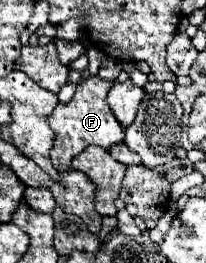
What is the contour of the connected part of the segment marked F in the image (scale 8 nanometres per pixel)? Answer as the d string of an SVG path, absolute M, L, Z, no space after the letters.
M89 76L77 84L75 96L53 110L53 114L47 118L51 130L55 132L53 148L51 148L51 160L55 168L69 168L71 160L81 154L87 146L95 144L101 148L109 148L117 142L123 142L123 126L113 116L111 108L105 102L105 96L109 92L109 82L101 80L99 76Z

